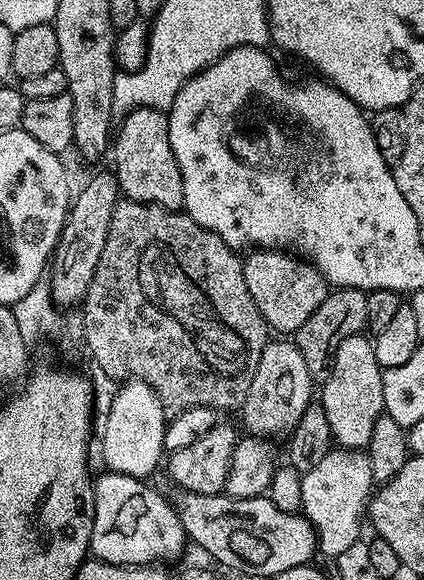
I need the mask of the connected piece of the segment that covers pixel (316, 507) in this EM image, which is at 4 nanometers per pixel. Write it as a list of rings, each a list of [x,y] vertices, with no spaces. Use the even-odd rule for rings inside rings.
[[[333,448],[317,465],[302,473],[301,512],[314,530],[317,550],[334,559],[361,540],[360,525],[371,498],[375,481],[367,452],[360,449]]]

